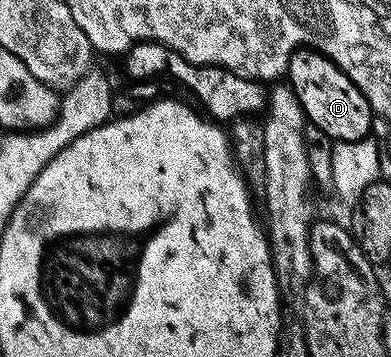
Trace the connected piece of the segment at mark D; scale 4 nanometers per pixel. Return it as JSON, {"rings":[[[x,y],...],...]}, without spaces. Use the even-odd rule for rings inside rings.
{"rings":[[[299,49],[290,54],[290,64],[286,70],[290,88],[296,93],[296,97],[302,106],[311,128],[319,127],[330,141],[347,143],[348,141],[360,141],[371,134],[374,126],[375,114],[370,110],[370,102],[360,93],[360,89],[339,67],[332,62],[327,55],[309,49]]]}

